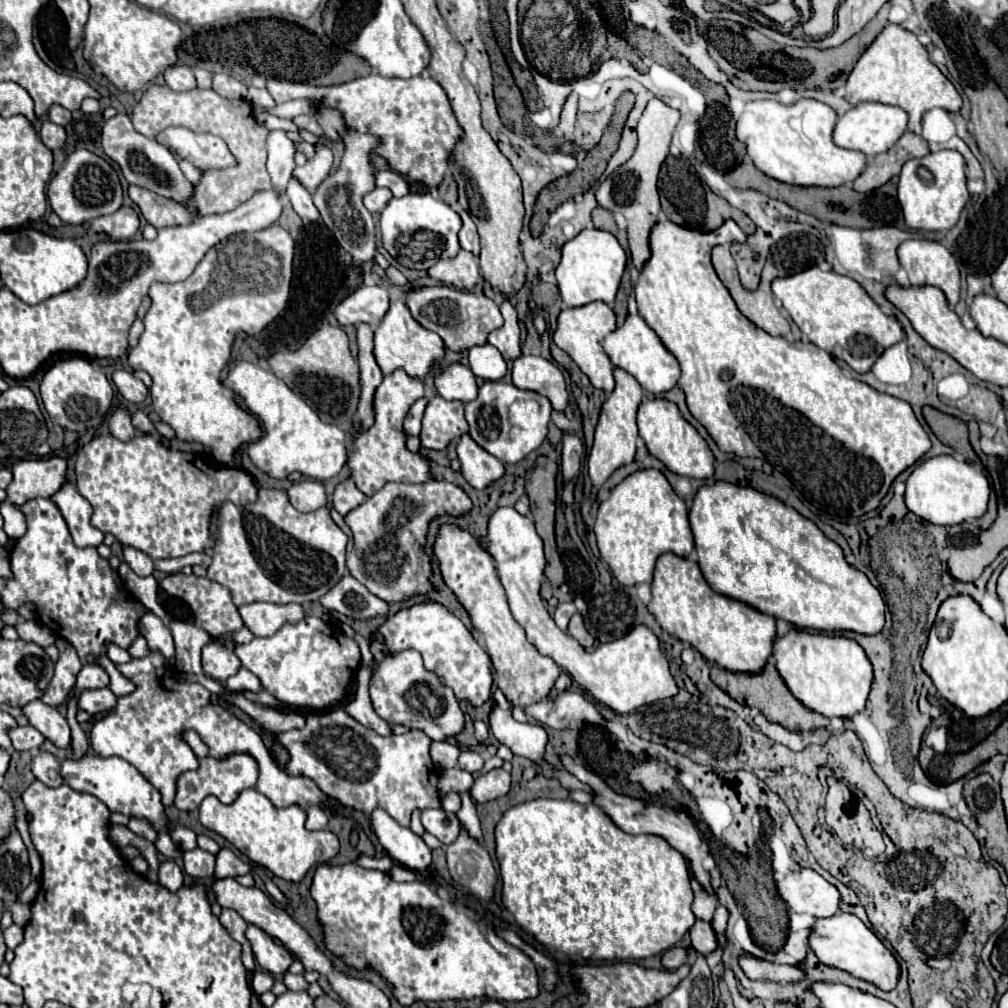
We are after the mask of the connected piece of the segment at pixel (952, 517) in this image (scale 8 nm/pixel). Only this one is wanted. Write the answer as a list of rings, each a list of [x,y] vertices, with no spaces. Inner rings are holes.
[[[938,455],[920,463],[906,481],[906,507],[934,525],[958,525],[986,513],[990,485],[982,471],[960,457]]]

